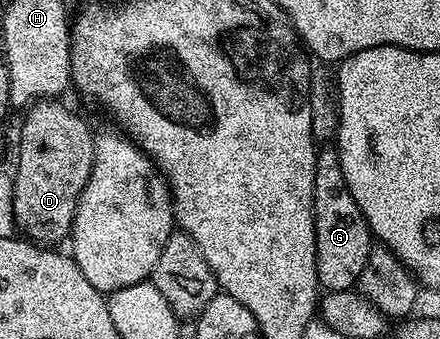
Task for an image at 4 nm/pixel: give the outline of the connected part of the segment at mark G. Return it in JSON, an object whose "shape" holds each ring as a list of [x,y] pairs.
{"shape":[[[337,148],[322,149],[316,159],[314,180],[314,230],[316,231],[316,275],[318,284],[329,292],[353,290],[360,271],[370,258],[372,234],[340,167]]]}

